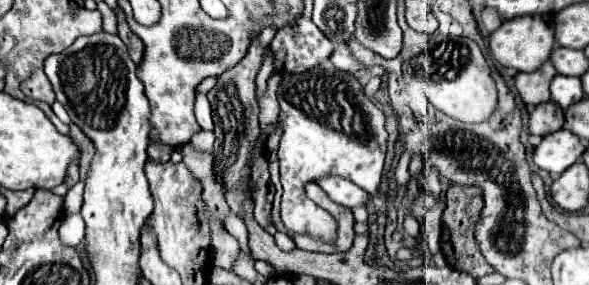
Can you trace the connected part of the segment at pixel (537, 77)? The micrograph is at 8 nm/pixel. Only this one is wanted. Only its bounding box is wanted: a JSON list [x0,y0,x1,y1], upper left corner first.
[515,61,557,107]

